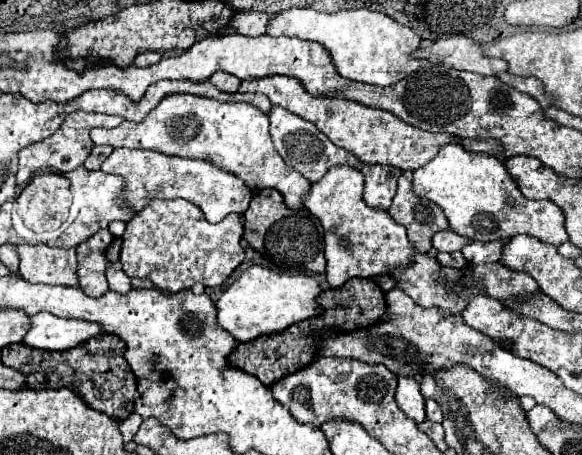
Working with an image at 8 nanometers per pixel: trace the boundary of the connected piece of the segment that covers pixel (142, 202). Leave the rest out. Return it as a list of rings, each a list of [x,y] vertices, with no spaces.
[[[116,148],[102,164],[104,172],[116,174],[124,178],[124,196],[122,202],[132,206],[134,212],[140,212],[152,200],[174,200],[184,198],[196,204],[208,222],[220,222],[230,212],[244,214],[250,200],[252,190],[232,172],[222,170],[206,160],[190,160],[180,156],[168,156],[156,150],[130,150]]]

